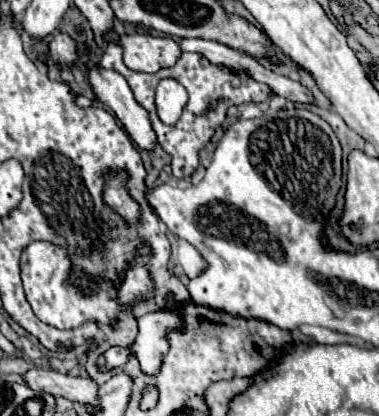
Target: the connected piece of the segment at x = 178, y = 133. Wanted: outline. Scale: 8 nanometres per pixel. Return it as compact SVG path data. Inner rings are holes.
M108 44L108 48L104 50L104 56L100 60L100 66L104 69L116 70L126 78L136 102L148 112L148 116L152 120L152 128L154 128L156 138L158 138L158 144L162 146L164 152L168 152L172 156L172 174L176 178L186 178L198 168L198 152L210 142L216 128L222 126L222 122L226 120L226 110L230 106L244 104L244 102L264 102L270 98L270 88L266 84L260 84L254 78L244 76L244 74L230 74L228 70L222 70L222 66L214 66L204 56L196 56L196 54L182 56L174 68L164 68L156 74L142 74L142 72L132 72L124 66L120 46ZM162 78L178 80L190 96L180 120L174 126L162 124L160 118L156 116L154 90Z

